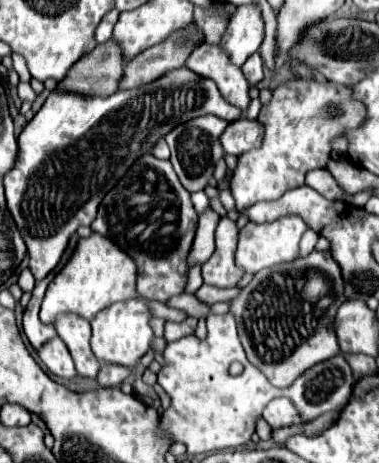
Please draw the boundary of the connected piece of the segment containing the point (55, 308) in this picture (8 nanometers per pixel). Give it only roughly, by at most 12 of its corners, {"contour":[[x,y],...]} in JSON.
{"contour":[[92,233],[46,289],[40,319],[92,321],[136,295],[134,261]]}

